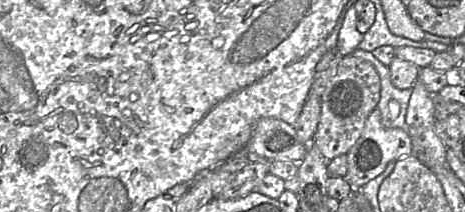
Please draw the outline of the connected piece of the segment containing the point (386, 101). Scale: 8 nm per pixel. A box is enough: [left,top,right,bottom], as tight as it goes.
[351,48,412,131]

